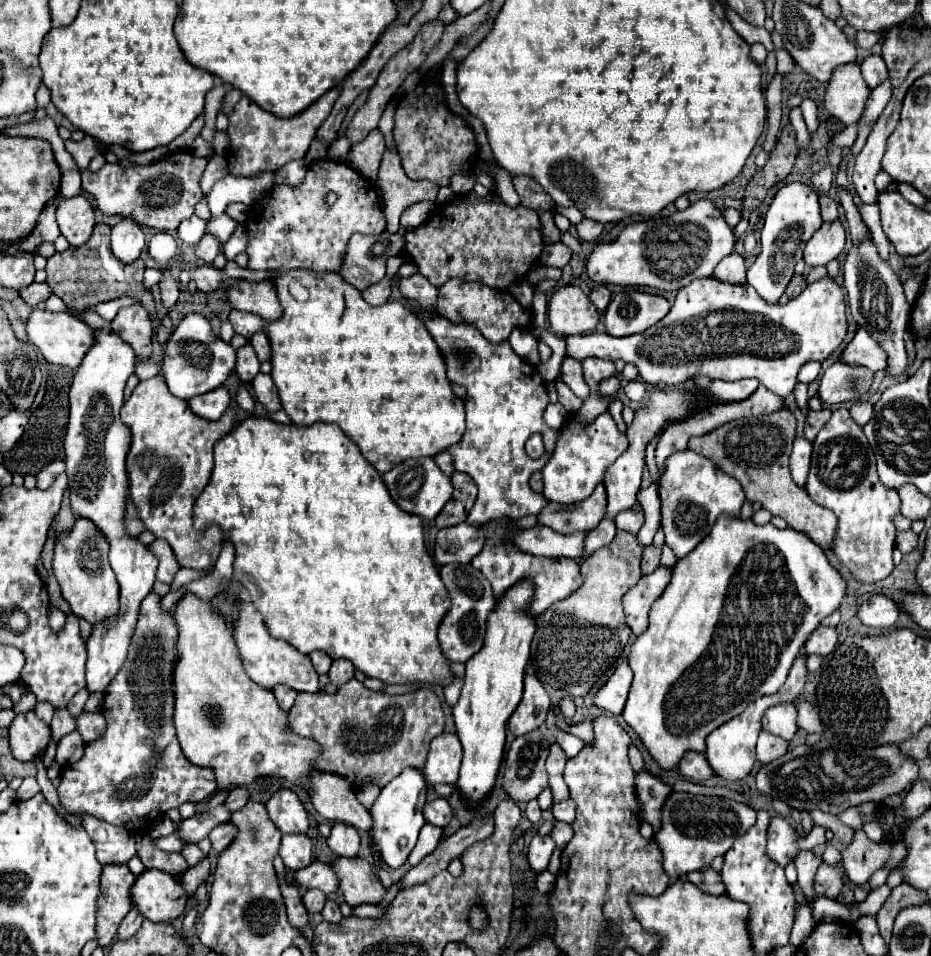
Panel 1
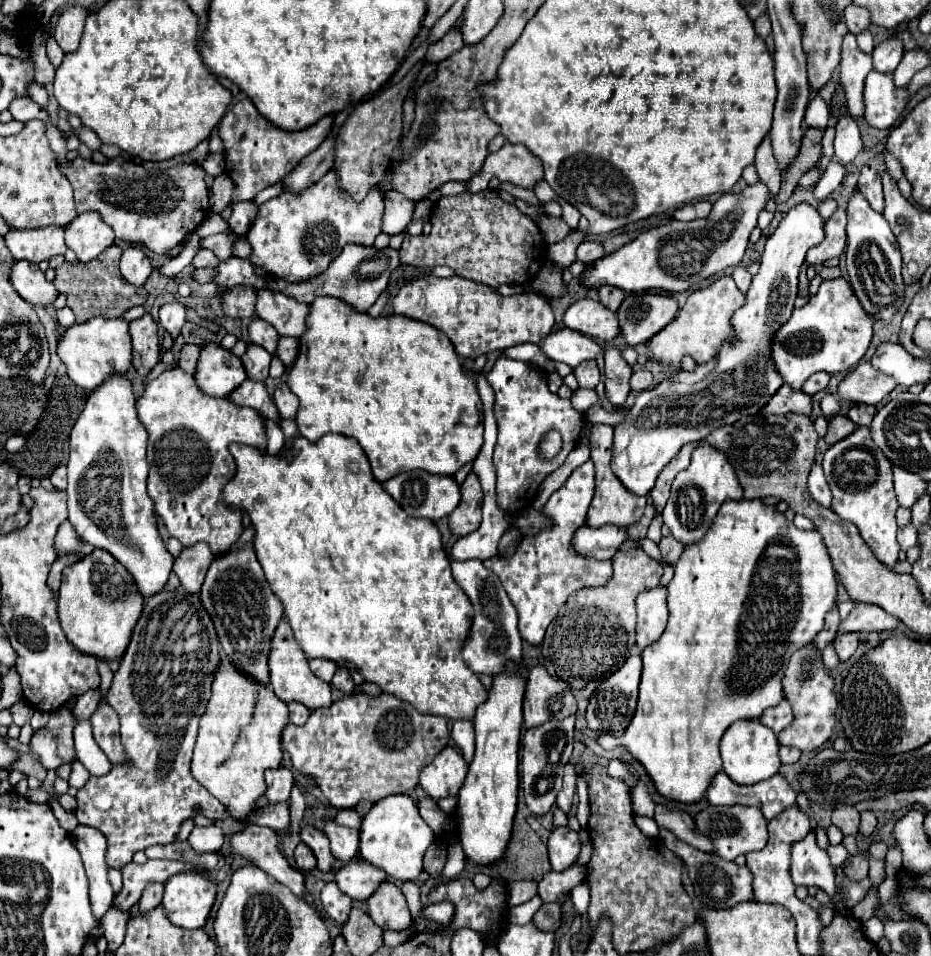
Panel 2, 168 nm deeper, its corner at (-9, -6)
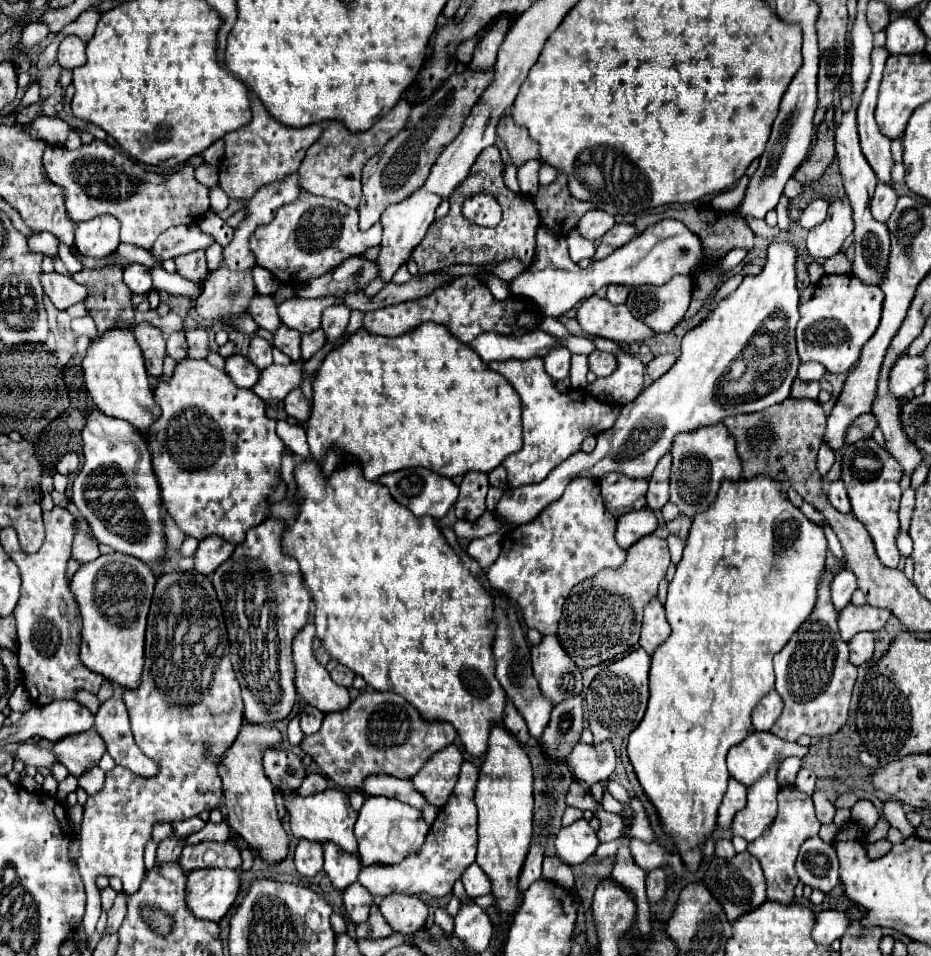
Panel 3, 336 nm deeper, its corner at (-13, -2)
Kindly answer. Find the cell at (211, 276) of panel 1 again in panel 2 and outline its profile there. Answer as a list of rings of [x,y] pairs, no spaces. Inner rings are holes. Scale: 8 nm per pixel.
[[[233,287],[221,295],[221,307],[223,313],[229,317],[247,319],[255,315],[255,303],[257,303],[257,291],[251,287]]]

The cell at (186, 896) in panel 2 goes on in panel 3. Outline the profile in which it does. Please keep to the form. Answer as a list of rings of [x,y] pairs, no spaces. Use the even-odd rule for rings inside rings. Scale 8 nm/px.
[[[195,869],[187,875],[187,907],[197,919],[219,921],[239,891],[239,873],[233,869]]]

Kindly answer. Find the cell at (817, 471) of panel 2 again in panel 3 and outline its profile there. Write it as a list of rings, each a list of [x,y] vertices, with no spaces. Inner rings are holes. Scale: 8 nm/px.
[[[837,479],[837,481],[831,481],[829,483],[829,491],[827,491],[827,497],[831,501],[831,505],[841,511],[841,513],[849,513],[851,511],[851,505],[849,505],[849,497],[845,493],[845,487],[843,483]]]

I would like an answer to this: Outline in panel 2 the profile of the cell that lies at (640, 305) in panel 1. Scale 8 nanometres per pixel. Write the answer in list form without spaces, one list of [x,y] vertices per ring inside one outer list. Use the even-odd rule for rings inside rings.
[[[627,295],[617,311],[623,337],[629,345],[637,347],[657,335],[667,323],[675,319],[677,301],[671,295]]]

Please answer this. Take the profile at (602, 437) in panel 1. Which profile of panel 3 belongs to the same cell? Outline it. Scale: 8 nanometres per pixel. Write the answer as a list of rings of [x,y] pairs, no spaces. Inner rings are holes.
[[[577,477],[573,479],[565,493],[547,505],[533,521],[523,523],[515,527],[511,533],[503,537],[501,543],[501,555],[499,559],[489,567],[487,571],[487,581],[491,587],[505,591],[515,599],[523,611],[523,619],[529,629],[537,629],[541,635],[553,635],[557,631],[557,623],[561,619],[563,603],[569,595],[569,591],[585,581],[587,577],[593,577],[595,573],[611,567],[619,567],[625,561],[625,549],[621,549],[615,543],[615,523],[617,519],[605,511],[601,495],[599,495],[599,481],[597,479],[587,479],[587,477]]]

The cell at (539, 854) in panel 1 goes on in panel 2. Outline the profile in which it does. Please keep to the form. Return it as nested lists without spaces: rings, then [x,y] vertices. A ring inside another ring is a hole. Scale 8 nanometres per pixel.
[[[557,827],[551,831],[547,847],[549,847],[549,859],[553,871],[565,871],[579,857],[581,839],[577,831],[569,827]]]

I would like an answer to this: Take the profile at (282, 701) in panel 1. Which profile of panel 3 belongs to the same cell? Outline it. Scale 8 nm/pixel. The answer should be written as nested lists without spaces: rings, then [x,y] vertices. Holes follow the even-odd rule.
[[[311,705],[303,707],[303,709],[297,713],[297,717],[299,717],[301,729],[303,729],[303,733],[305,733],[305,735],[311,735],[311,733],[319,731],[321,721],[323,721],[323,713],[321,713],[319,709],[311,707]]]

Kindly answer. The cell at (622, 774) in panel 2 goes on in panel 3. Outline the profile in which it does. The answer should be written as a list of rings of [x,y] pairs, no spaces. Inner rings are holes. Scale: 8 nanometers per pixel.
[[[747,851],[739,853],[731,859],[713,857],[709,863],[705,863],[701,881],[705,883],[707,889],[711,889],[711,895],[715,895],[715,901],[721,903],[729,921],[735,921],[739,915],[757,909],[767,899],[765,897],[765,879],[763,879],[759,861],[755,857],[751,857]]]

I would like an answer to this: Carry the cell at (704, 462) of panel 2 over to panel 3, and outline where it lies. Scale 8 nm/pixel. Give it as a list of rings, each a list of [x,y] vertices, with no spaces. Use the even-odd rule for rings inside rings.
[[[723,423],[711,427],[699,427],[693,433],[683,433],[675,437],[673,443],[673,467],[671,467],[671,503],[679,507],[679,513],[693,517],[707,507],[717,497],[717,491],[723,481],[739,481],[741,479],[741,461],[735,451],[735,439],[731,439],[727,427]]]

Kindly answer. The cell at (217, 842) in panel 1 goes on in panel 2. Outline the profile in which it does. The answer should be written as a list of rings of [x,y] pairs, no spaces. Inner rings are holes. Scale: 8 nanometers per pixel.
[[[247,825],[245,831],[233,835],[233,853],[251,861],[253,865],[267,871],[273,879],[287,885],[295,895],[305,897],[303,875],[293,869],[277,849],[277,835],[269,827]]]

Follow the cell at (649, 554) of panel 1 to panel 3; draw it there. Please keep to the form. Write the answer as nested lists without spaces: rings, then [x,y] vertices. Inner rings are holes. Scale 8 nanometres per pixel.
[[[679,515],[673,521],[667,521],[667,529],[671,535],[677,535],[679,539],[685,541],[689,535],[689,529],[691,529],[691,519],[685,515]]]

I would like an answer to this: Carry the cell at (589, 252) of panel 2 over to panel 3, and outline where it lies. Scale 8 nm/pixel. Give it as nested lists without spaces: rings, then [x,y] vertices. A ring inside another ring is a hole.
[[[615,225],[613,229],[609,229],[601,239],[599,243],[605,243],[605,245],[611,245],[613,249],[619,249],[623,247],[627,241],[631,241],[635,229],[633,225]]]

